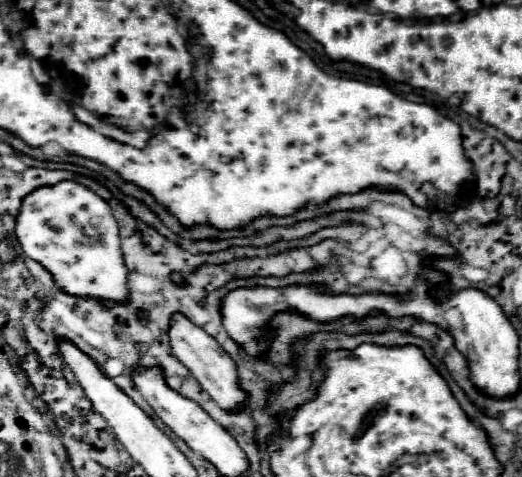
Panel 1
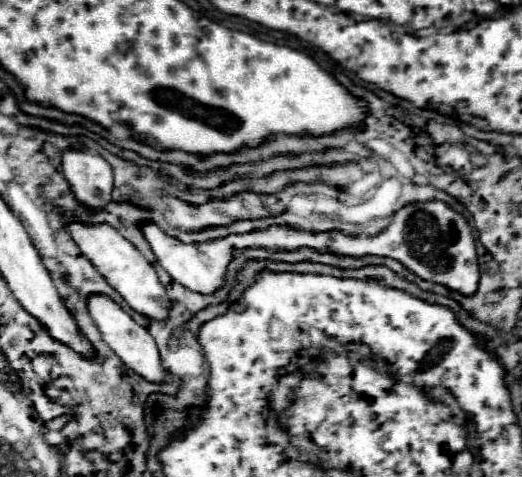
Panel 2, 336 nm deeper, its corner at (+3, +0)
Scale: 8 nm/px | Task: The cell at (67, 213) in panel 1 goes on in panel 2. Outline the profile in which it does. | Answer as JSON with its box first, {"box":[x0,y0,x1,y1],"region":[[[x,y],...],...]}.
{"box":[62,149,112,209],"region":[[[66,149],[62,153],[62,169],[74,195],[92,209],[102,209],[112,197],[112,167],[102,155],[86,149]]]}

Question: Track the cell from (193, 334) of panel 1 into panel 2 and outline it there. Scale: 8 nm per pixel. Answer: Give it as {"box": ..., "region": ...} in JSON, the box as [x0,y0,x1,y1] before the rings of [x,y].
{"box":[64,221,172,321],"region":[[[70,221],[64,225],[64,229],[70,233],[72,241],[80,247],[80,251],[92,261],[92,265],[106,277],[106,281],[110,281],[110,285],[126,299],[126,303],[134,311],[154,321],[166,319],[166,311],[170,311],[172,305],[172,301],[166,295],[166,289],[158,281],[154,267],[128,239],[124,239],[118,233],[118,229],[114,229],[108,223],[80,223],[80,221]]]}

